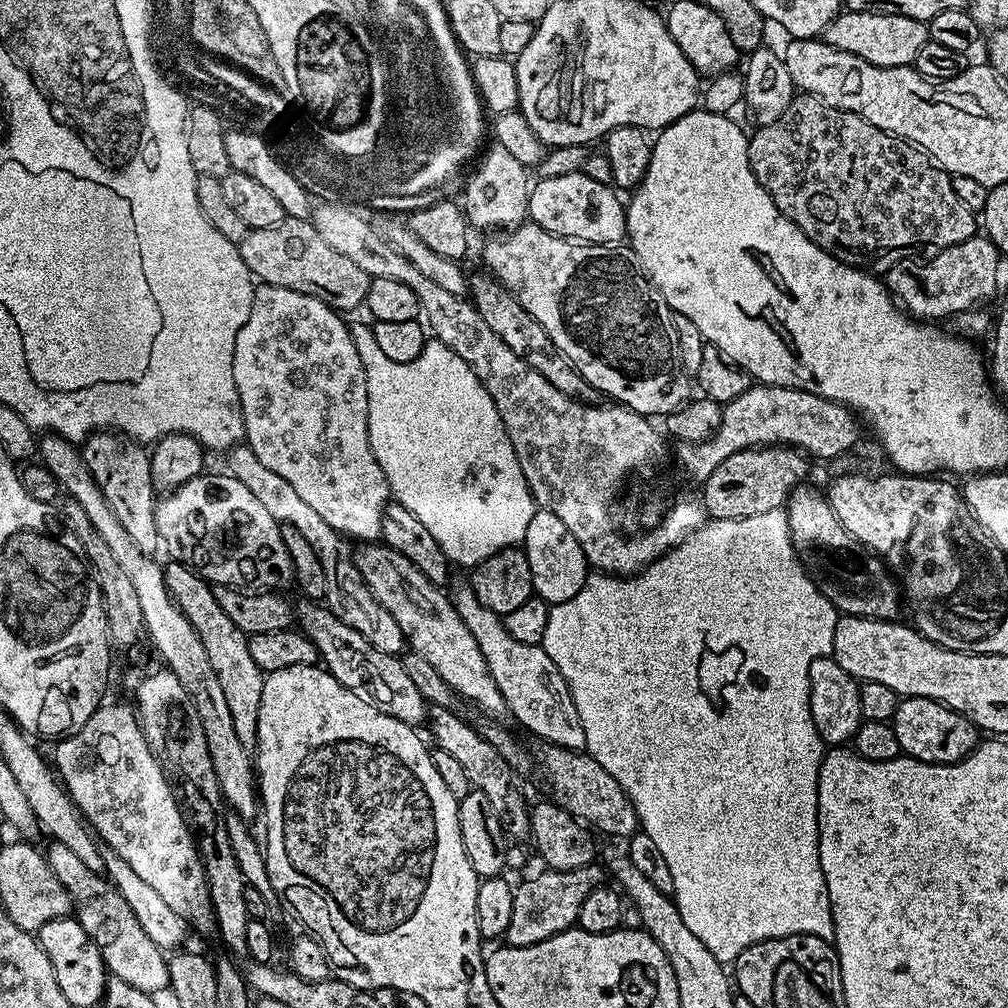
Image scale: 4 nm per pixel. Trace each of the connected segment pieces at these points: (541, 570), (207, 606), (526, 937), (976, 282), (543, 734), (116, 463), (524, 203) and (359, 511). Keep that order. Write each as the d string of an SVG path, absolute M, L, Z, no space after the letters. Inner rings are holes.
M537 508L534 518L530 518L530 526L526 526L523 550L530 562L530 574L532 575L532 590L535 595L548 601L549 605L561 604L587 582L590 575L590 565L582 546L578 544L578 538L570 534L570 526L562 523L562 518L545 508Z
M168 562L163 565L165 584L172 602L180 608L180 612L189 620L190 626L201 638L218 676L219 685L226 694L227 705L230 706L231 721L234 722L235 733L242 742L242 746L248 750L255 749L256 735L258 734L258 714L262 706L262 686L265 673L255 665L254 658L250 658L250 646L248 636L222 611L218 606L218 598L212 593L213 585L186 565Z
M593 862L578 870L543 870L533 880L524 880L514 888L514 911L510 917L510 926L503 939L513 948L525 948L531 944L542 942L554 934L562 934L567 928L576 924L578 914L582 910L582 902L586 902L586 894L601 887L605 869Z
M983 234L970 237L966 242L958 242L949 248L941 248L935 254L929 255L925 264L919 264L913 258L900 258L886 272L886 283L889 292L902 305L905 313L924 322L940 322L943 316L951 312L963 314L973 311L983 300L988 300L996 292L1000 284L1000 263L1002 257L994 246L994 242Z
M464 586L455 593L451 593L452 605L458 610L462 622L466 622L466 630L474 634L474 642L478 642L478 650L482 650L482 658L486 658L486 666L498 686L502 690L502 698L506 702L510 716L513 716L524 728L529 728L538 739L544 740L545 745L557 744L563 748L574 748L577 750L584 748L586 734L582 730L582 718L578 718L578 710L572 701L572 691L566 686L566 678L554 666L550 654L539 644L527 644L518 642L518 638L510 635L510 630L506 630L503 619L494 610L482 606L471 586Z
M97 430L83 441L82 455L89 474L114 512L114 517L143 552L155 553L155 548L159 549L162 543L155 525L158 493L152 488L149 449L115 430Z
M492 142L479 157L476 166L476 173L469 178L468 185L464 188L464 200L462 199L462 209L468 224L473 229L511 230L517 224L525 223L530 191L529 169L526 165L518 162L518 158L514 158L506 146Z
M261 283L252 293L250 318L246 318L242 330L238 330L238 338L234 342L234 386L238 386L240 409L244 415L244 440L248 447L254 450L254 454L258 454L258 459L262 461L267 468L274 470L274 474L279 474L281 478L286 478L286 482L290 482L290 486L294 486L295 492L297 492L298 495L300 495L302 499L304 499L306 503L309 504L312 509L326 521L326 523L328 523L328 525L334 526L334 530L339 532L341 536L351 538L353 541L356 539L356 542L376 542L381 539L380 531L382 530L382 518L384 517L384 508L390 502L390 493L388 491L386 478L382 474L382 466L378 466L378 458L374 458L374 450L370 450L370 438L368 437L368 391L366 390L366 370L362 366L362 358L358 358L358 346L354 346L351 327L349 327L347 323L344 325L343 319L345 320L345 317L341 315L337 309L331 308L326 302L322 302L310 294L298 294L298 290L286 290L282 286Z

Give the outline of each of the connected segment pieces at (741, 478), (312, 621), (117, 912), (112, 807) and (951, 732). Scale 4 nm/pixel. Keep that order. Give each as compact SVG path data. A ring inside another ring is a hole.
M773 446L770 448L747 448L738 454L730 454L710 478L702 481L704 496L702 503L704 511L714 520L737 520L738 518L750 518L754 514L766 514L766 510L784 508L788 503L788 495L794 489L801 487L804 475L808 472L809 457L805 453L791 446Z
M307 598L295 605L294 616L298 621L299 631L314 642L320 652L323 667L346 690L358 694L358 698L371 700L379 712L385 712L390 718L398 718L398 722L406 722L413 726L425 723L429 705L424 696L418 694L414 682L406 675L406 666L399 655L391 656L366 642L358 630L350 630L346 622L342 622L327 606L321 606Z
M52 842L46 848L46 857L54 878L62 882L62 886L72 899L72 912L79 920L82 930L90 934L94 946L98 946L98 954L102 954L105 969L115 979L134 986L134 990L142 990L149 994L157 994L169 987L168 960L165 953L150 938L146 938L146 930L138 926L138 918L134 918L134 910L130 910L126 898L118 894L118 890L101 873L82 866L82 861L73 852L61 844Z
M108 703L96 708L81 730L72 736L63 737L55 745L57 748L52 762L57 775L77 811L97 837L120 858L125 859L133 867L133 871L170 905L174 914L182 917L195 931L197 928L202 935L213 935L216 932L216 916L212 913L204 861L200 859L200 849L194 839L193 829L182 815L177 793L144 736L143 725L135 707L131 703Z
M921 696L903 697L890 723L894 734L898 734L898 746L901 753L927 764L958 762L970 755L982 740L976 725L970 723L962 713L939 704L937 700Z

